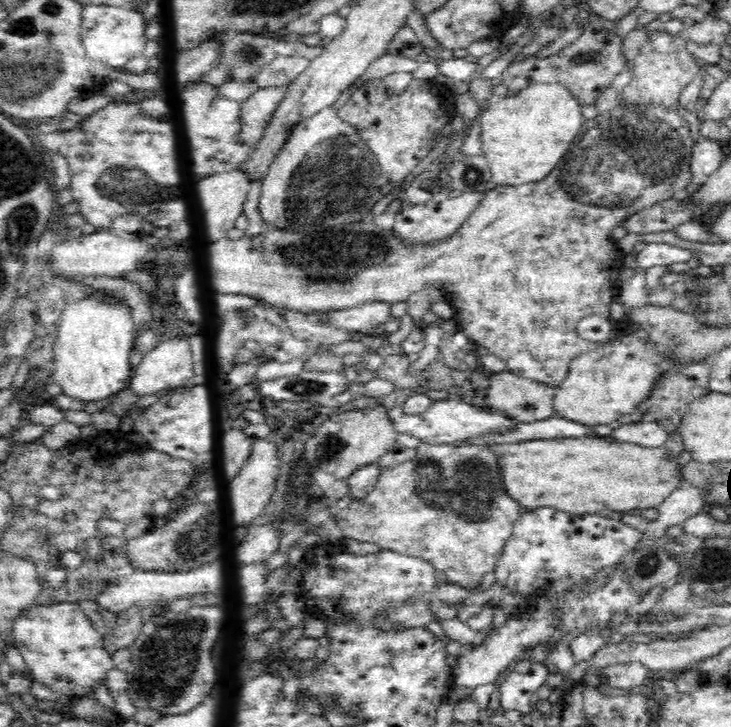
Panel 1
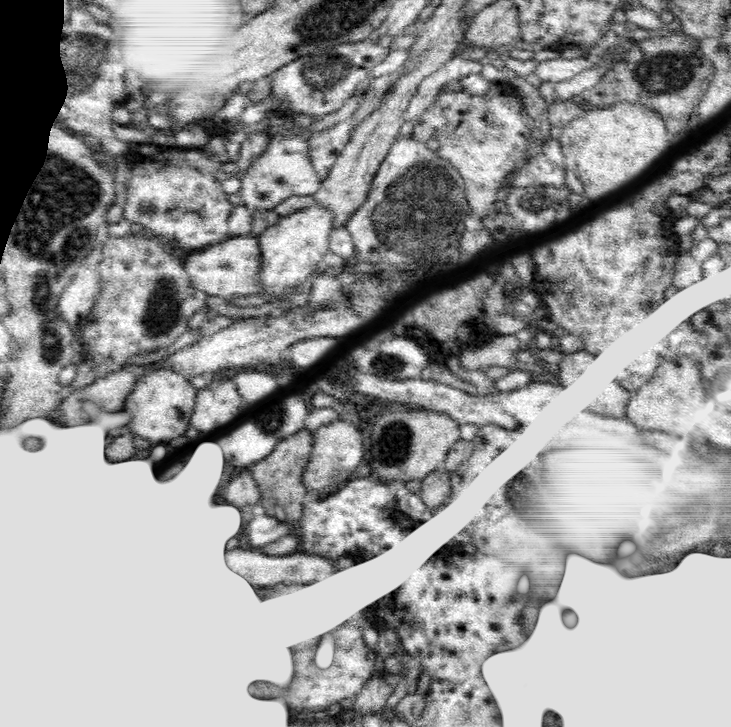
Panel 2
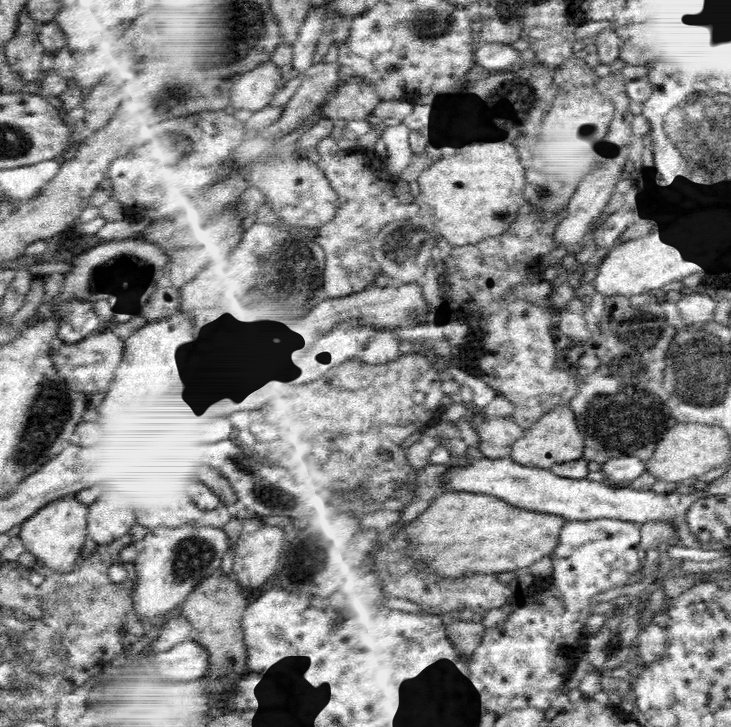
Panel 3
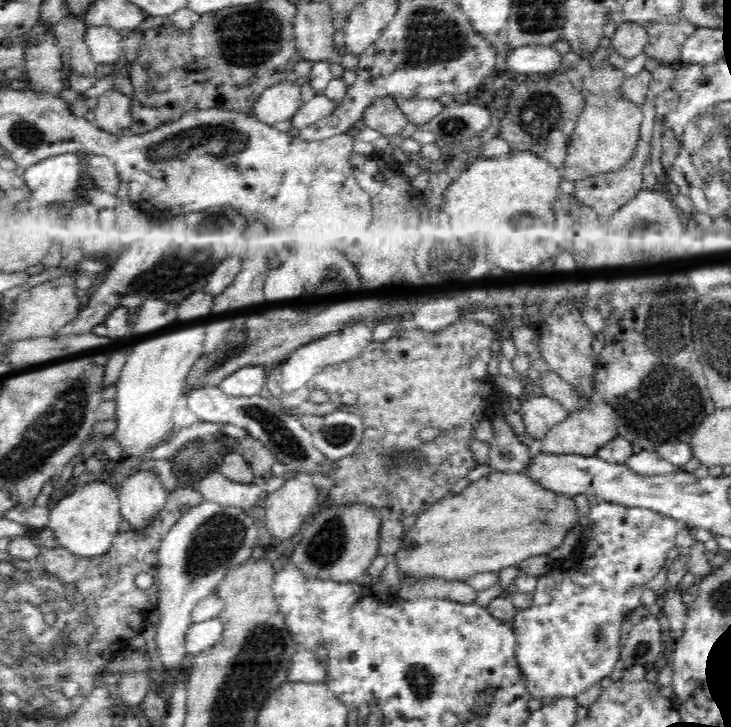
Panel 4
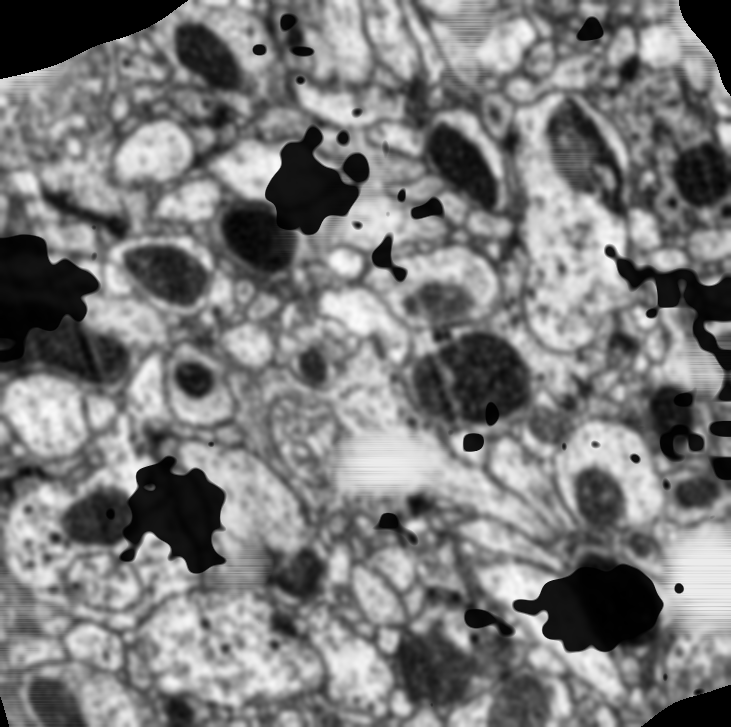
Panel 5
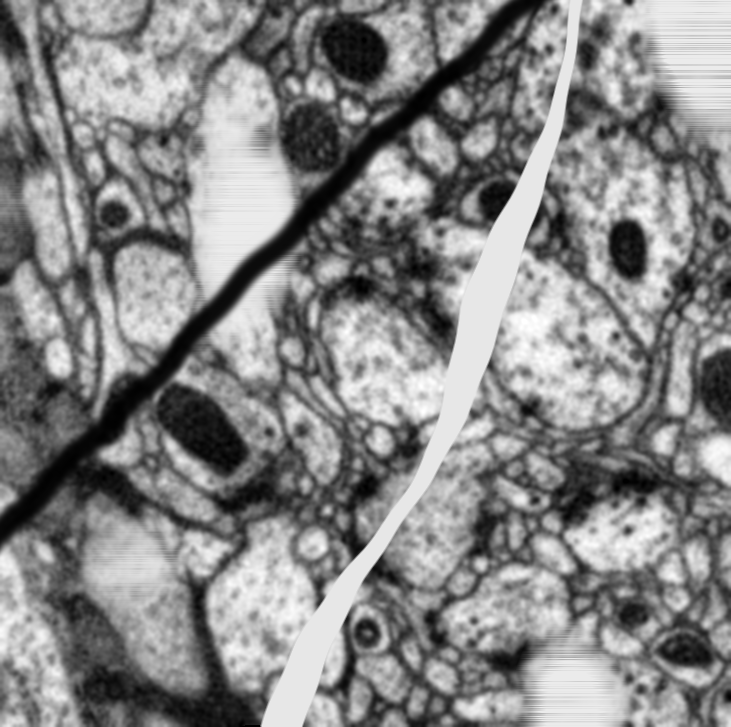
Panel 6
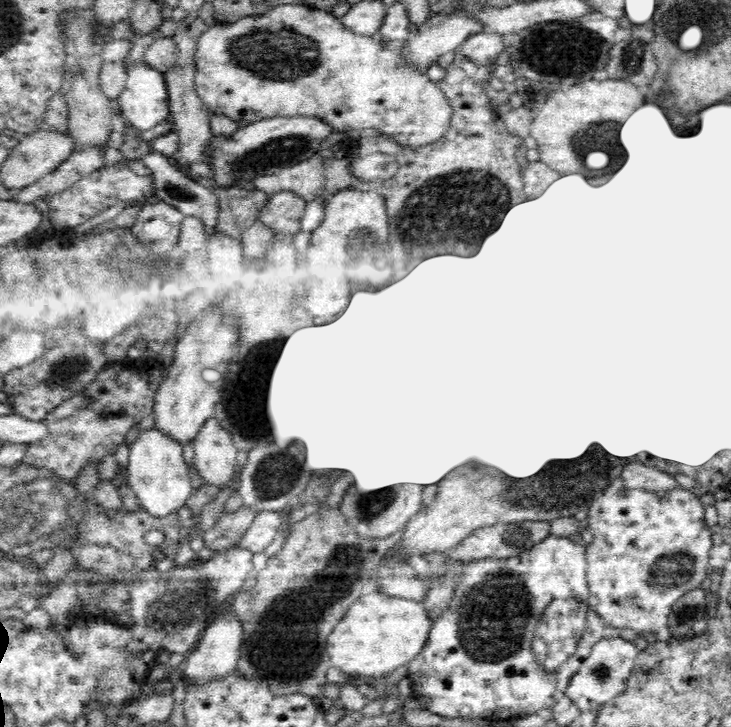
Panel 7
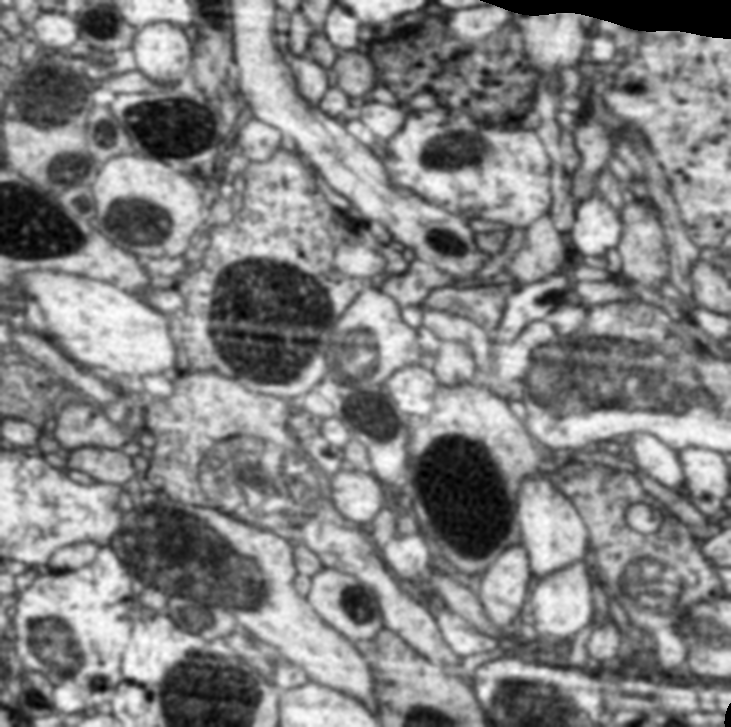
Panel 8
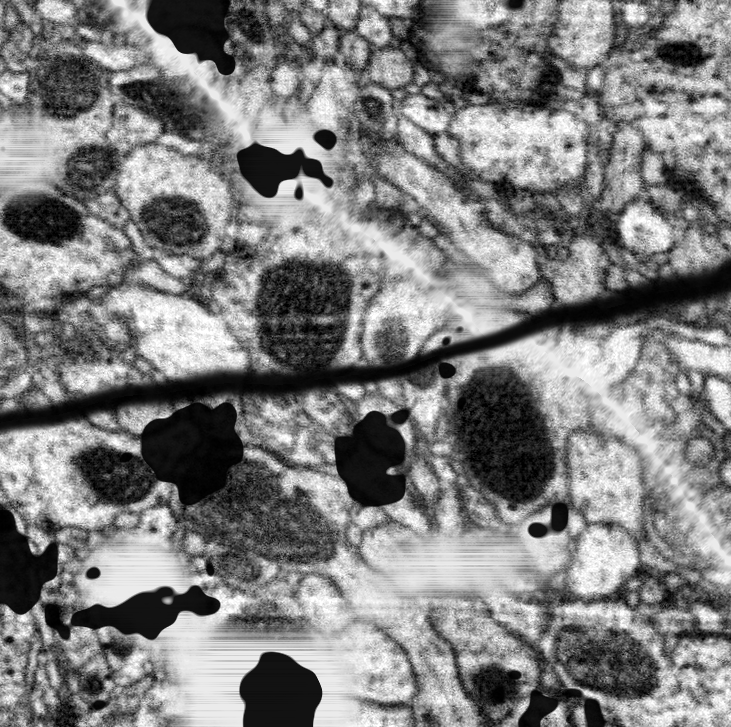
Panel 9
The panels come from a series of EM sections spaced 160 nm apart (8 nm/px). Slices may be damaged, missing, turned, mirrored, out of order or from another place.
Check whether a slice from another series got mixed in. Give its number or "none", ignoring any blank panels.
6

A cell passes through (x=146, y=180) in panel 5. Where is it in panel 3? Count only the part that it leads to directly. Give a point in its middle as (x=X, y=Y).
(x=57, y=532)

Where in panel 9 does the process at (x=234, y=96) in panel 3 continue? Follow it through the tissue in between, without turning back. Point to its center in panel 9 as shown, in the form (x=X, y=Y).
(x=430, y=115)

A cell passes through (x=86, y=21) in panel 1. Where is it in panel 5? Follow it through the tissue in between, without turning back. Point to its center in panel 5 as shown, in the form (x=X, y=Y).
(x=501, y=53)

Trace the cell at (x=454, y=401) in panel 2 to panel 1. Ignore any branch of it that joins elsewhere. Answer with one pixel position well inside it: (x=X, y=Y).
(x=448, y=421)

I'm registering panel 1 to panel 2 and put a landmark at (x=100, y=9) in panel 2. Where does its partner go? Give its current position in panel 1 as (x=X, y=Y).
(x=64, y=5)

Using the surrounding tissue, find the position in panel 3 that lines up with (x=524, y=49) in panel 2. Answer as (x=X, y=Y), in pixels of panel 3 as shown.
(x=375, y=105)

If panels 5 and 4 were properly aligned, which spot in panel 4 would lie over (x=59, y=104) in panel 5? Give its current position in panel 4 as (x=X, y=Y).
(x=18, y=621)

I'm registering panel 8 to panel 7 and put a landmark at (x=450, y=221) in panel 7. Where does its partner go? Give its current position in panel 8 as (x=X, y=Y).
(x=279, y=302)

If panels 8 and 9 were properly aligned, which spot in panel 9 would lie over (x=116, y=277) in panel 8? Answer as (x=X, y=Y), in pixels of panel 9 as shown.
(x=151, y=272)

